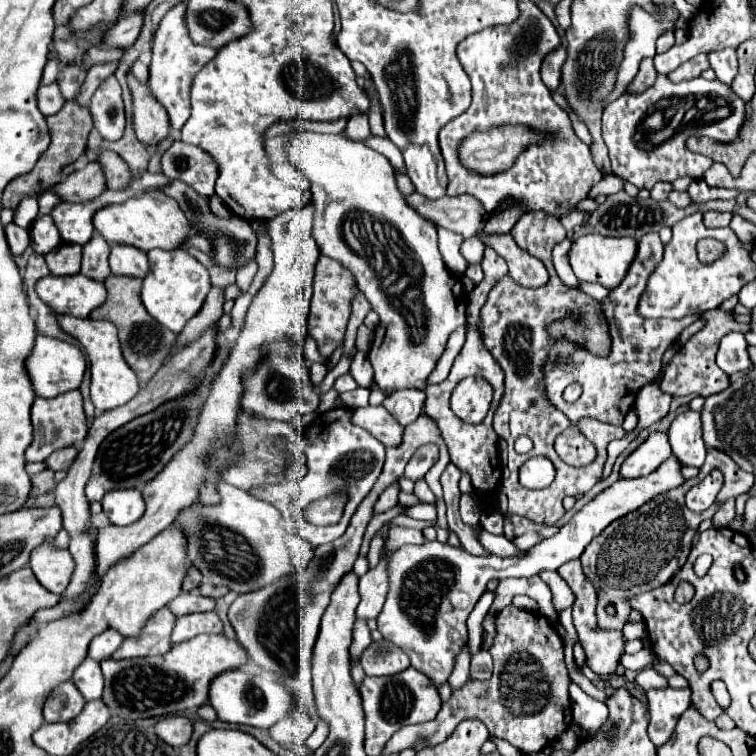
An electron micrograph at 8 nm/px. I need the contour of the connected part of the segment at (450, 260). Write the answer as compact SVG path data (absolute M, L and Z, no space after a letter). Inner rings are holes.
M438 228L438 246L440 246L440 254L448 266L448 270L464 276L468 262L462 258L460 254L460 244L462 244L462 236L444 228Z

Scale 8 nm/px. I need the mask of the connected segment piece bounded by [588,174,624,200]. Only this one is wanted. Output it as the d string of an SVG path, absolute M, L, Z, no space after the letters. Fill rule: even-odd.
M610 174L610 176L604 176L592 190L590 190L590 194L588 194L588 198L596 198L598 194L614 194L614 192L618 192L620 188L622 188L622 184L624 184L624 180L620 180L620 178L616 178L614 174Z

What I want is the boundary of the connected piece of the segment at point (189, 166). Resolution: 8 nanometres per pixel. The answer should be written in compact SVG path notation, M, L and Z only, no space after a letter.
M180 140L172 142L162 154L162 172L172 180L182 180L200 196L214 196L218 166L212 156L198 146L188 146Z

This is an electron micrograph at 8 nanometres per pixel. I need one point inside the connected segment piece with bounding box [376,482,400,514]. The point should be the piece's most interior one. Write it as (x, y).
(390, 497)

